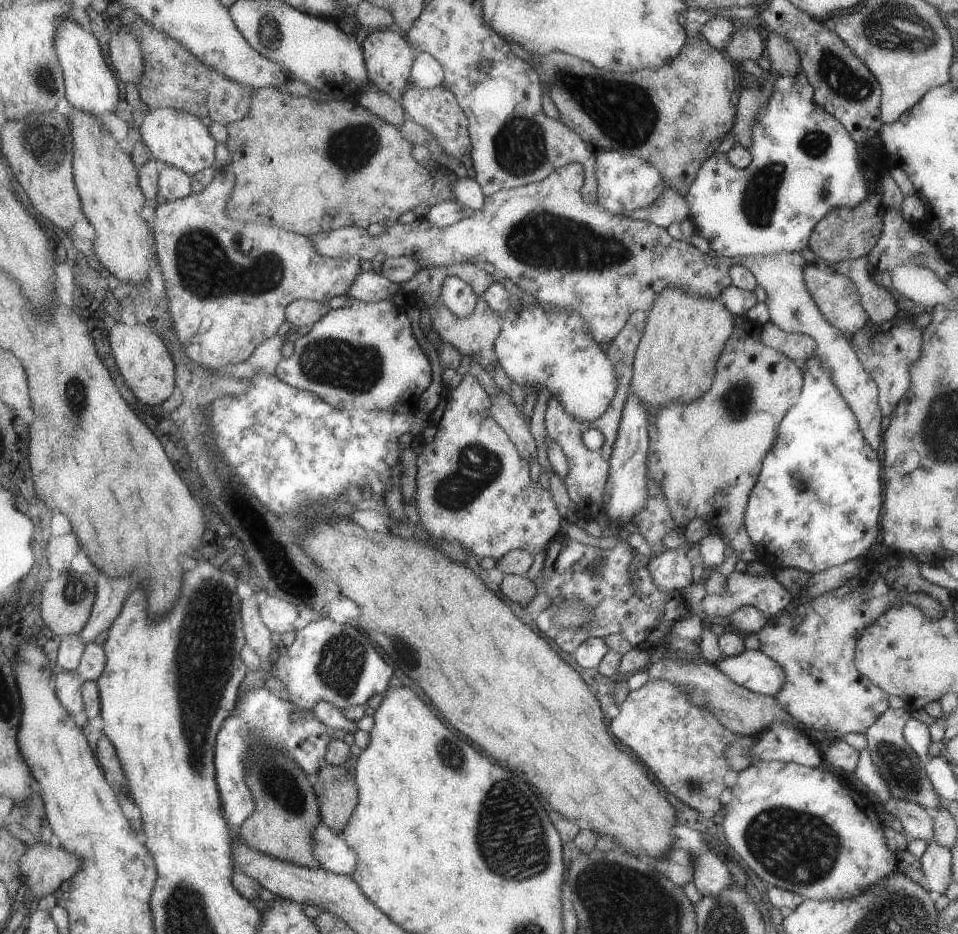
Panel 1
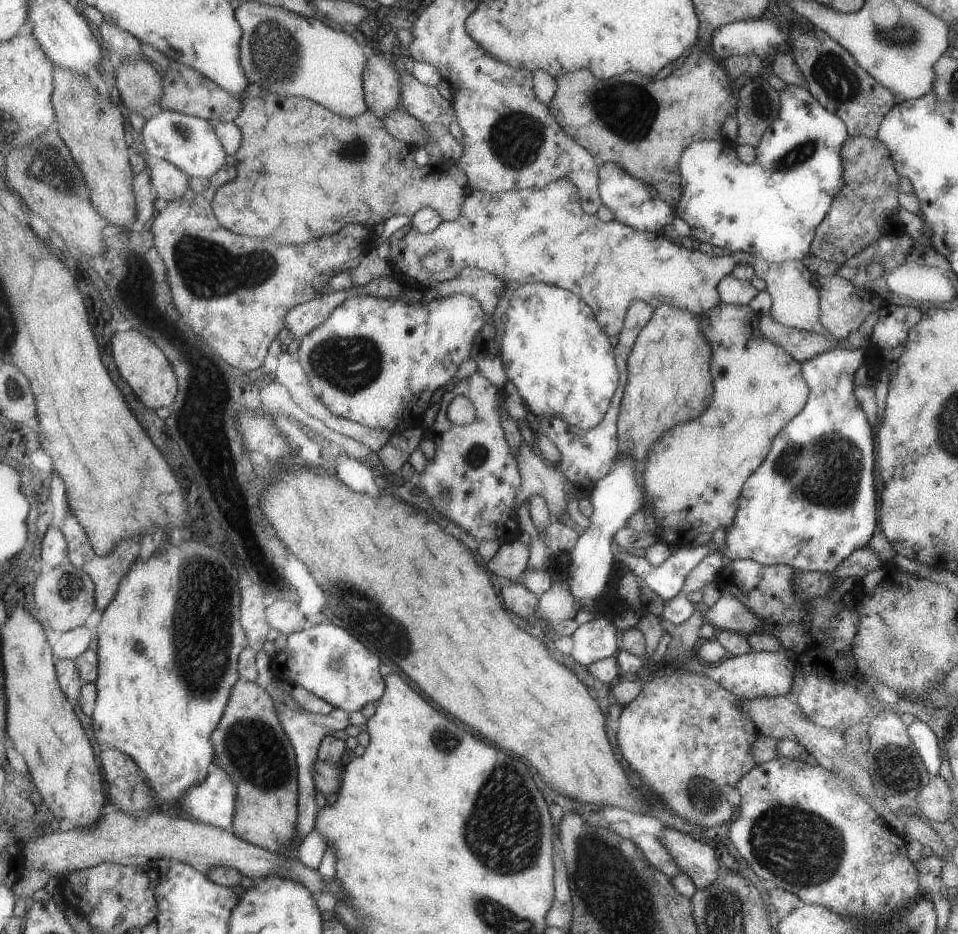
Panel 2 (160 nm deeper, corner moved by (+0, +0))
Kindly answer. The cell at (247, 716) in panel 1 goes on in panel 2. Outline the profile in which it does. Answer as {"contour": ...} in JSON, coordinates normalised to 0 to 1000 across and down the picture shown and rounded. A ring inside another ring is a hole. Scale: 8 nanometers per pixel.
{"contour":[[[228,815],[222,816],[214,837],[192,850],[188,873],[239,890],[244,884],[247,853],[246,839],[238,827]]]}

